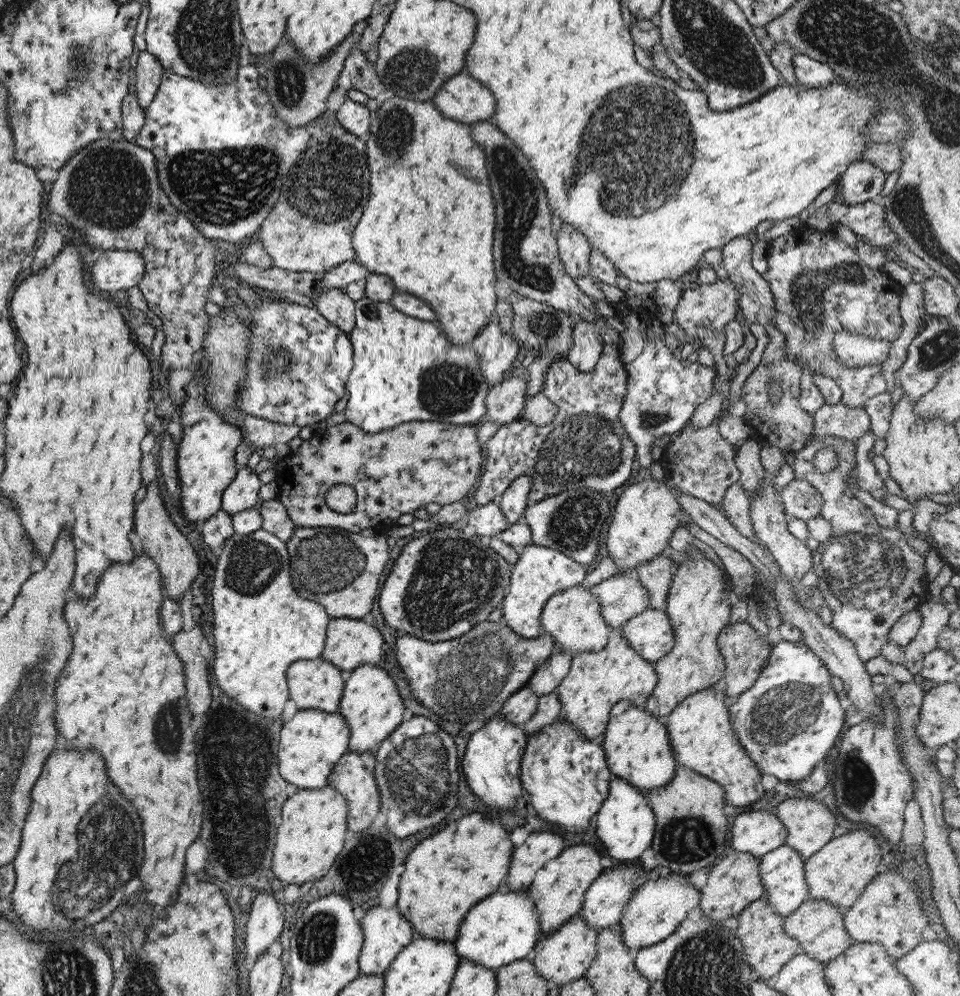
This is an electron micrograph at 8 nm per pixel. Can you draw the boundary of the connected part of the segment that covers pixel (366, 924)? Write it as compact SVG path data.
M377 905L369 908L363 914L363 918L359 920L359 928L363 934L363 943L361 943L361 951L358 956L359 976L382 975L397 953L407 946L414 937L409 922L399 914L399 910L395 906L381 908Z

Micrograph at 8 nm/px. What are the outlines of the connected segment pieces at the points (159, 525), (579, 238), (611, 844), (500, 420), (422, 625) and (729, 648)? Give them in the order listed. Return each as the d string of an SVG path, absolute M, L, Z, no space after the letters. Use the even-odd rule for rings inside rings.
M150 480L145 495L134 506L134 523L132 530L139 536L142 552L151 557L157 566L157 572L162 580L163 596L170 599L181 599L183 592L193 582L198 573L198 558L195 549L189 544L186 536L171 521L165 511L159 492L157 481Z
M563 224L554 227L554 239L558 248L558 257L565 272L574 280L578 276L588 274L588 258L590 244L573 226Z
M610 777L608 795L594 816L596 816L596 836L601 846L605 848L607 856L615 858L619 863L637 861L641 852L650 846L655 825L646 795L620 778Z
M521 367L511 368L500 382L487 391L486 411L479 421L497 422L499 426L511 422L524 406L525 389L529 382L528 370Z
M444 526L406 543L379 590L377 602L385 622L421 640L441 642L460 637L477 623L485 621L489 613L501 604L512 570L512 566L488 546L489 541L488 536L465 536L454 526Z
M746 621L728 622L719 631L716 643L725 661L723 674L725 678L724 695L729 696L729 698L738 696L742 691L748 690L759 676L761 669L766 665L766 658L770 653L769 645Z

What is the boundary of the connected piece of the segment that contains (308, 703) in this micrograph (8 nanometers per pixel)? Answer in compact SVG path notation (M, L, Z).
M320 656L299 659L286 668L286 683L297 710L334 713L341 700L344 674Z

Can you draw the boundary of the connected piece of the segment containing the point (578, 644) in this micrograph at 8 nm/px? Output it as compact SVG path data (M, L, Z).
M582 583L552 594L542 607L540 614L541 635L549 635L554 642L552 652L565 651L571 656L585 651L597 652L607 644L610 631L601 616L598 600Z

